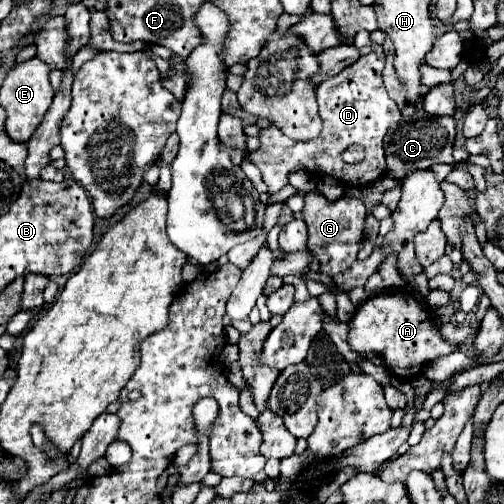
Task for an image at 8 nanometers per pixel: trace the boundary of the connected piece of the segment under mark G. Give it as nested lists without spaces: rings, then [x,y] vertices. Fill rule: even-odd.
[[[321,192],[305,194],[301,218],[309,228],[309,252],[319,260],[321,272],[335,276],[357,260],[365,228],[365,204],[359,198],[341,196],[341,202],[329,202]]]

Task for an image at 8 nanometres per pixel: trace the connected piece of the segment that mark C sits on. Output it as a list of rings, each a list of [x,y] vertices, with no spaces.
[[[417,108],[413,116],[401,118],[385,134],[385,158],[387,174],[395,180],[403,180],[409,172],[427,170],[437,162],[453,162],[453,140],[455,140],[455,120],[451,116],[431,116],[423,108]]]

